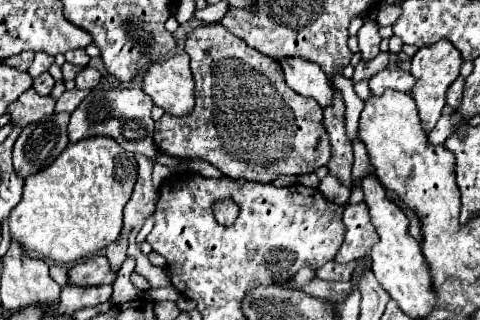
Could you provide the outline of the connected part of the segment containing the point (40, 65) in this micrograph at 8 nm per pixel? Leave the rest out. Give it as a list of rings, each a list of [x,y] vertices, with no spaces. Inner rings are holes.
[[[36,52],[34,62],[32,62],[28,74],[30,74],[32,78],[36,78],[40,72],[48,70],[48,66],[50,66],[52,62],[54,62],[54,56],[50,56],[50,54],[46,54],[46,52]]]

